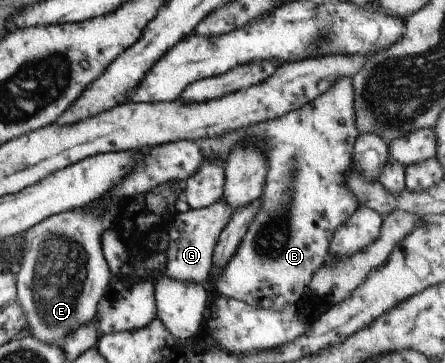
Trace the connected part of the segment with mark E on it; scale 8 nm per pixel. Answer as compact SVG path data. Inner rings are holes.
M121 202L110 209L94 207L67 211L36 224L22 234L23 258L16 270L17 304L24 312L31 336L46 345L62 345L64 338L77 327L95 323L102 296L111 284L111 271L104 259L101 237L107 229L116 228Z

